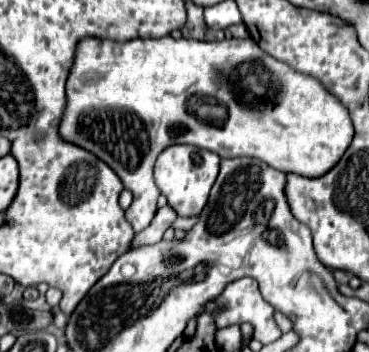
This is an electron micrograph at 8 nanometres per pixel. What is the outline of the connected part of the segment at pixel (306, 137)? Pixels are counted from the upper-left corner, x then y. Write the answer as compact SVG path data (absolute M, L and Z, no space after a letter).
M83 38L77 44L75 50L75 58L73 58L73 66L69 70L67 76L67 84L65 84L65 92L67 92L67 104L65 104L65 112L59 124L59 136L65 142L71 142L91 154L95 154L99 160L103 160L125 184L127 190L131 190L133 194L133 204L125 210L127 220L131 222L131 226L135 228L135 232L141 232L143 228L147 228L157 212L157 198L159 198L159 188L153 182L153 164L157 160L157 156L173 146L173 144L191 144L197 148L205 148L205 150L213 150L217 152L221 158L237 158L237 156L251 156L251 158L259 158L263 162L267 162L269 166L281 170L281 172L291 172L291 174L299 174L305 178L319 178L323 174L327 174L345 154L345 150L349 148L351 140L353 140L353 122L349 118L349 112L345 106L341 106L341 102L323 88L323 84L319 80L315 80L309 74L301 74L297 70L293 70L291 66L287 66L285 62L279 62L275 58L271 58L269 54L265 54L251 38L245 40L221 40L221 42L197 42L197 40L187 40L187 38L135 38L129 42L113 42L113 40L101 40L101 38Z

